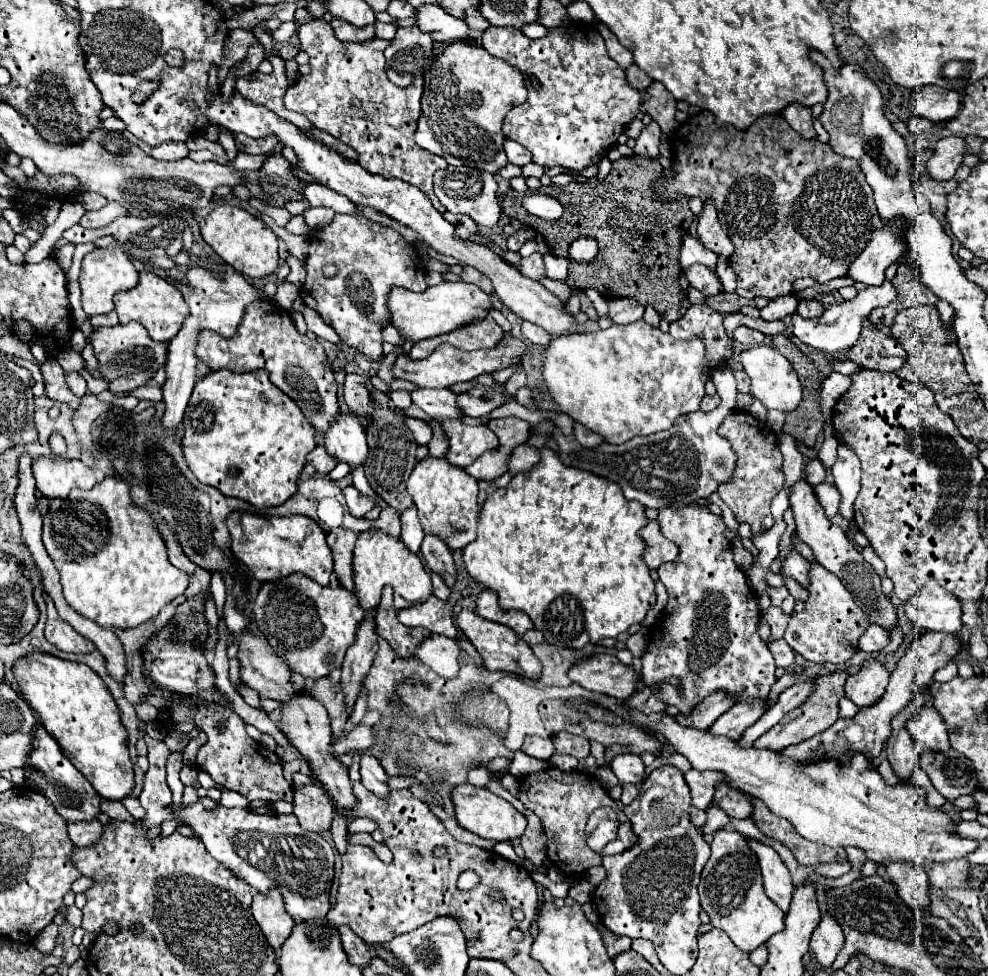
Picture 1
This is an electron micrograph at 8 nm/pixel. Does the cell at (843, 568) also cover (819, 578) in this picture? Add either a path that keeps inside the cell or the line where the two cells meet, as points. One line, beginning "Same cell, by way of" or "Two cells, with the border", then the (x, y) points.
Two cells, with the border (818, 562), (823, 568), (831, 571), (842, 581), (846, 589), (850, 590), (854, 601), (857, 601), (859, 605)

